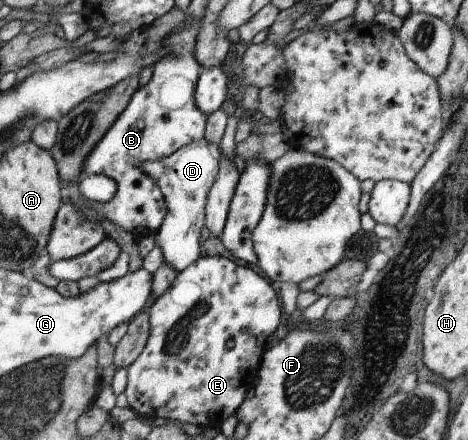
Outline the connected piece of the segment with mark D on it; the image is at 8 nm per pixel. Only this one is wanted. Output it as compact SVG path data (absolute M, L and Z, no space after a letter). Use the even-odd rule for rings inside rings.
M204 138L183 145L169 156L156 161L143 161L141 170L146 172L159 187L165 214L154 232L154 244L161 248L162 264L179 272L199 256L199 230L204 224L204 204L207 191L214 183L221 156L218 143L208 143Z

